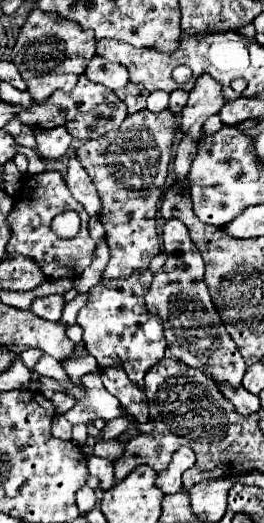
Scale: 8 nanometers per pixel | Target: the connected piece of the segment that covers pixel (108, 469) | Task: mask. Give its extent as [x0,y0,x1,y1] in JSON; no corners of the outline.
[87,457,115,491]

